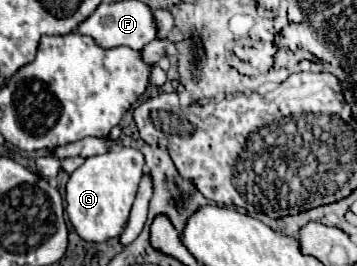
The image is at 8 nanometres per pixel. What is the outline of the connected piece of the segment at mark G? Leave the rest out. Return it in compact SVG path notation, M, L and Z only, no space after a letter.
M115 147L103 155L89 157L67 181L67 215L77 235L85 241L107 241L119 237L125 229L139 181L143 177L145 157L133 147Z

